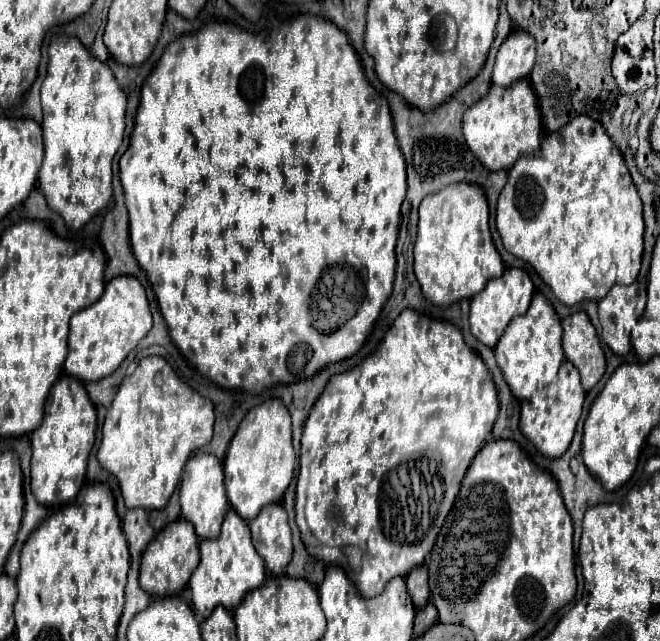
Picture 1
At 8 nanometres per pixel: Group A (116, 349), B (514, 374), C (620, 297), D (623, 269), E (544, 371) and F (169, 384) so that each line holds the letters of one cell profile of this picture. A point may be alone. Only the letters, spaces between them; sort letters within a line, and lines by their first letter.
A
B E
C
D
F

